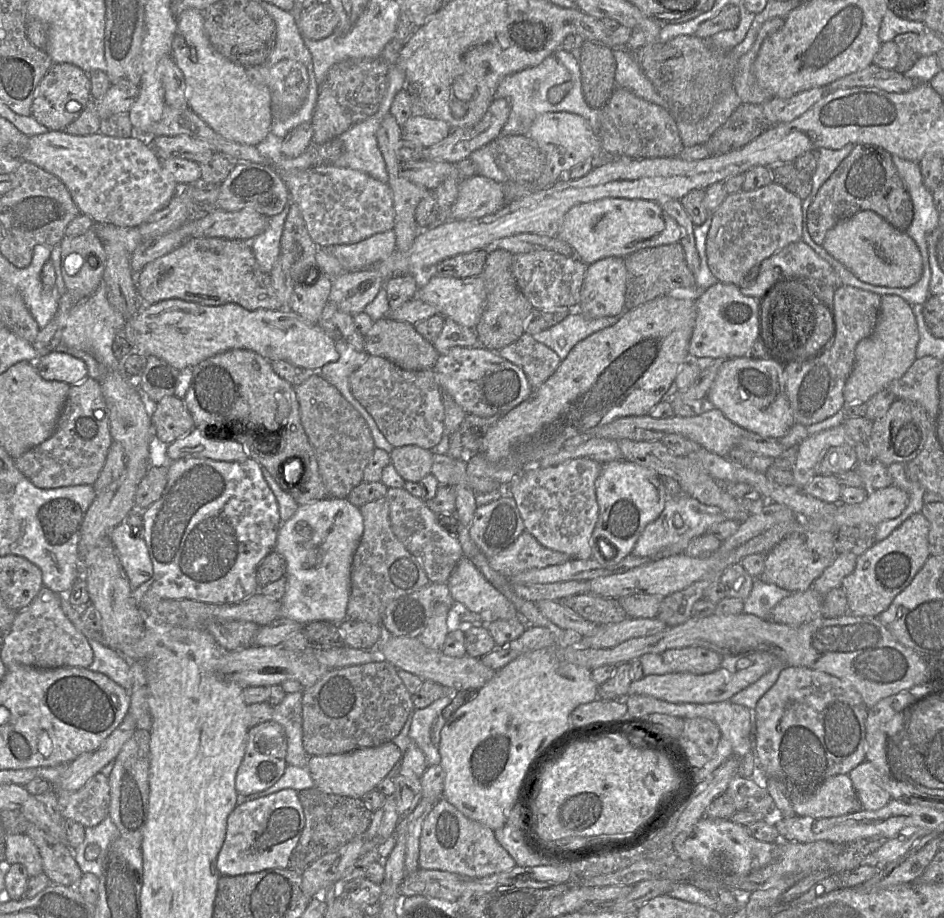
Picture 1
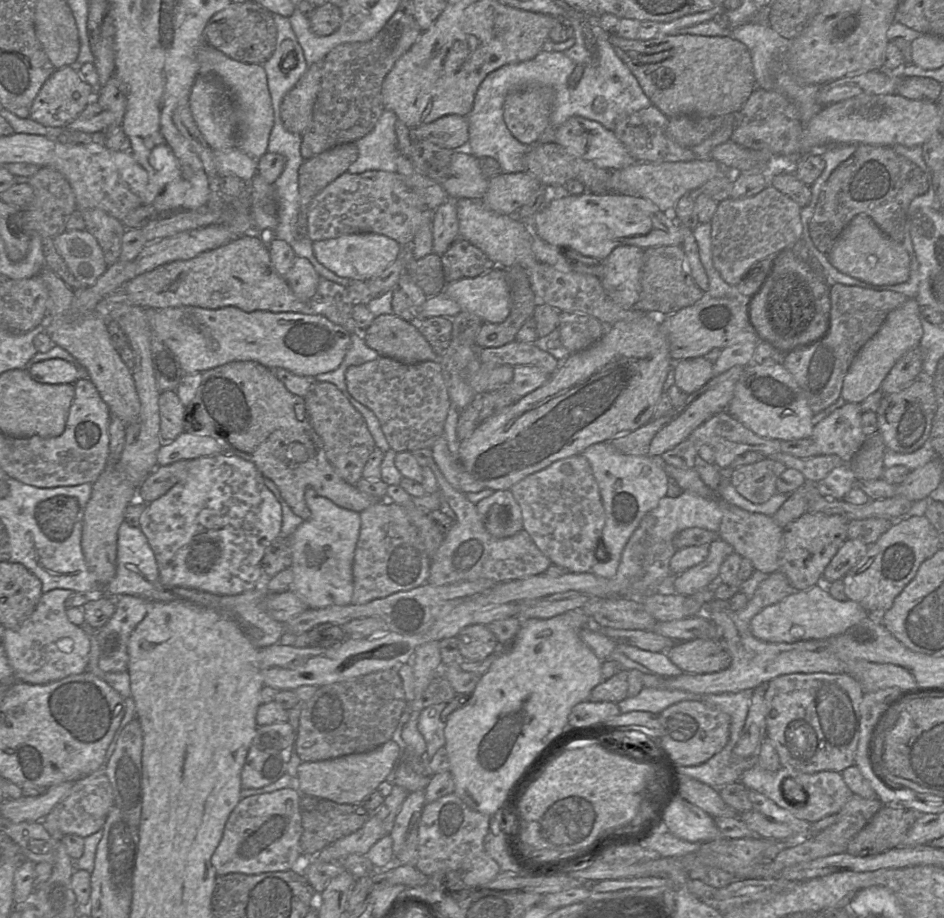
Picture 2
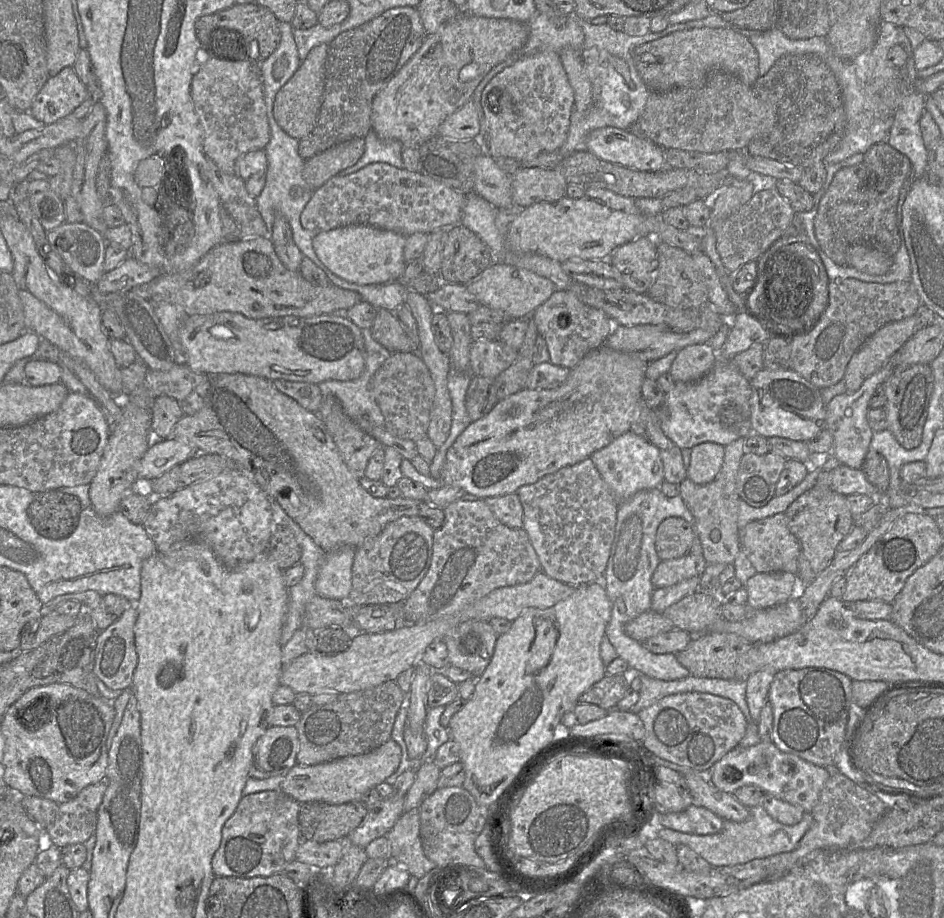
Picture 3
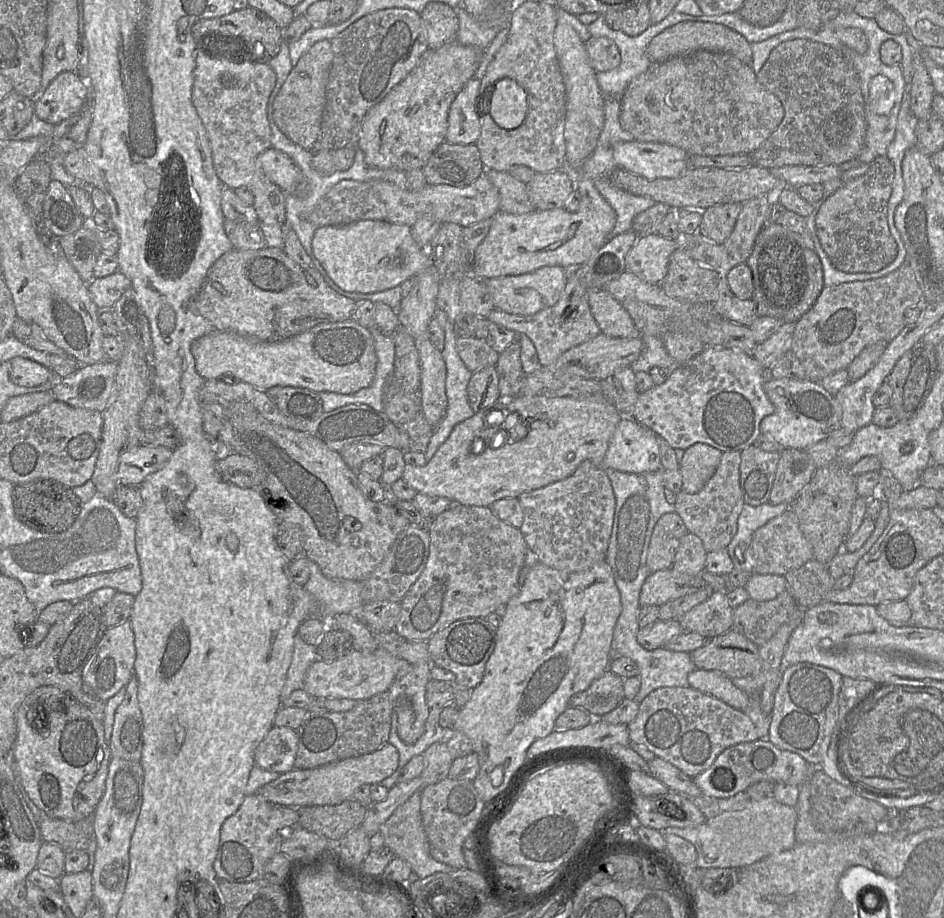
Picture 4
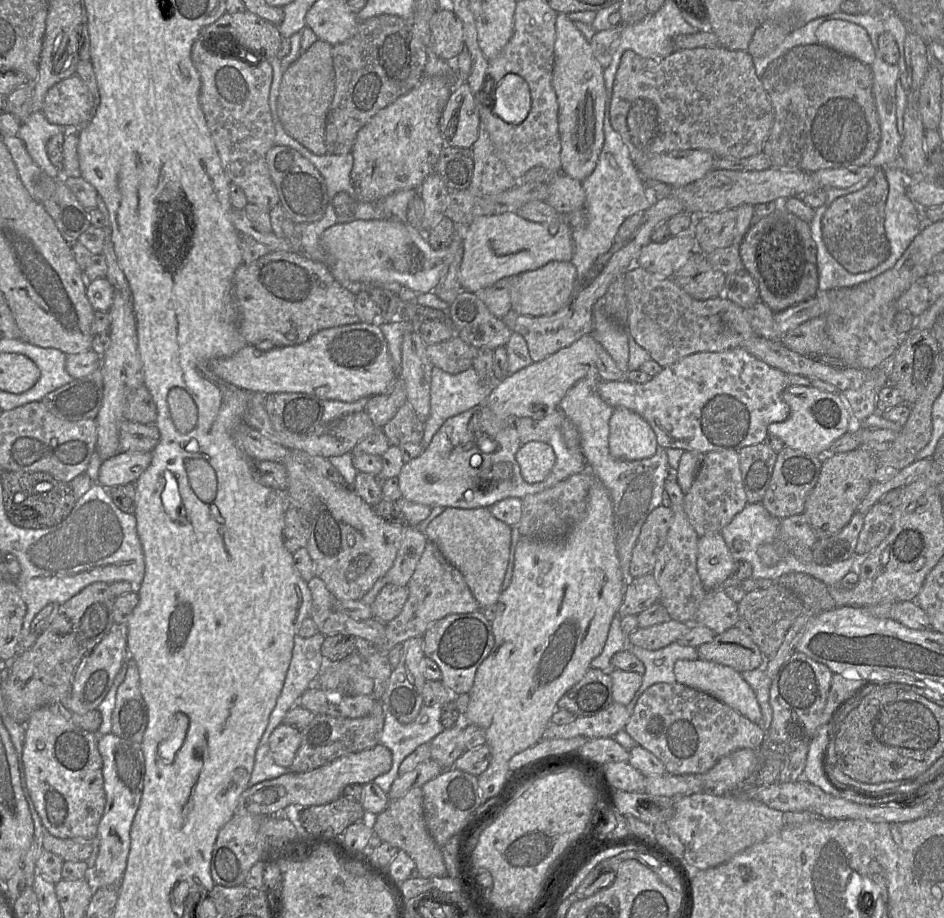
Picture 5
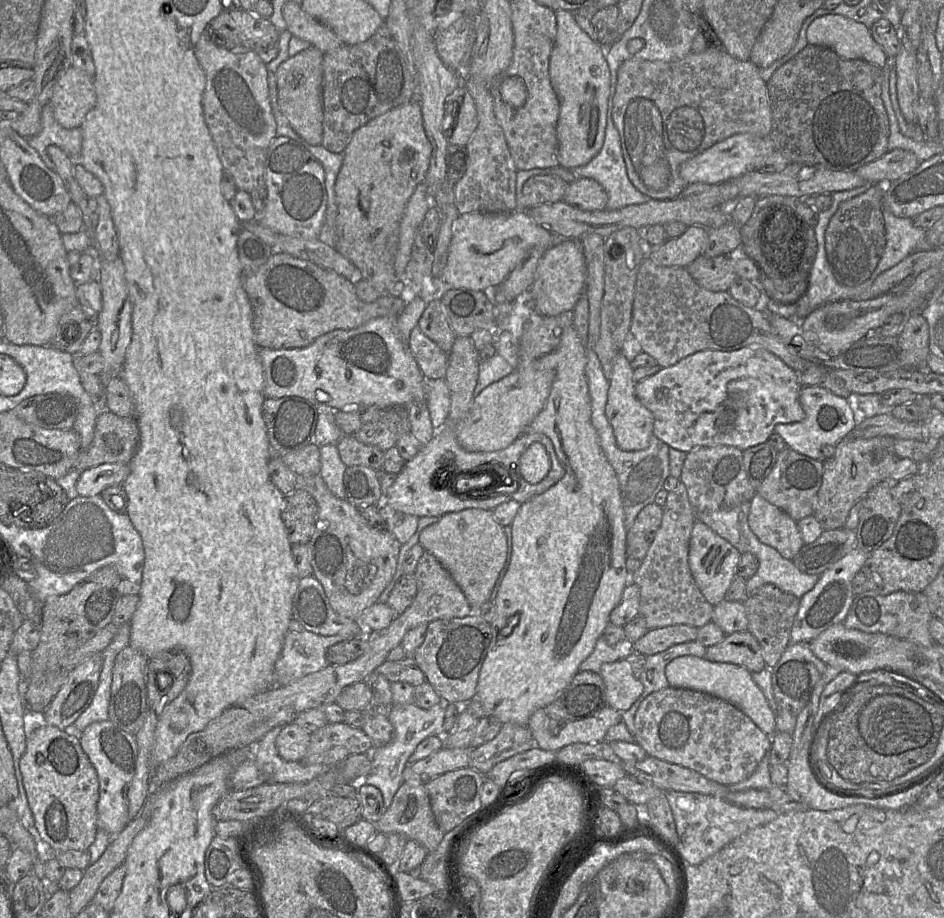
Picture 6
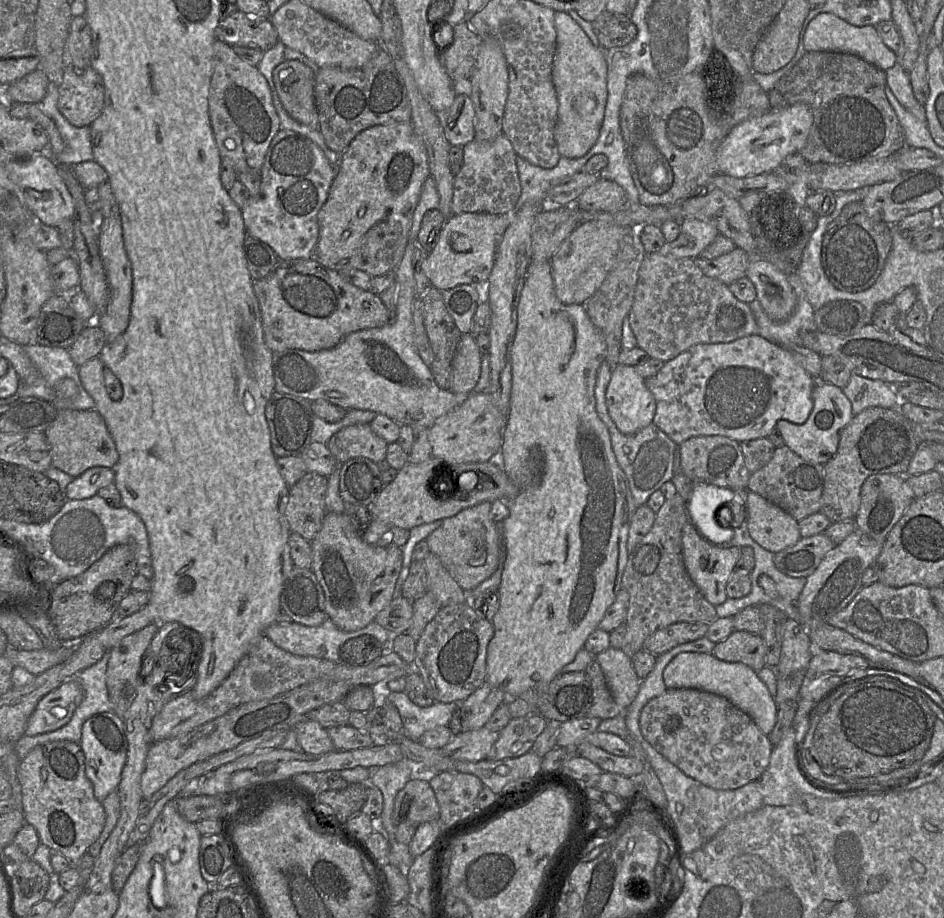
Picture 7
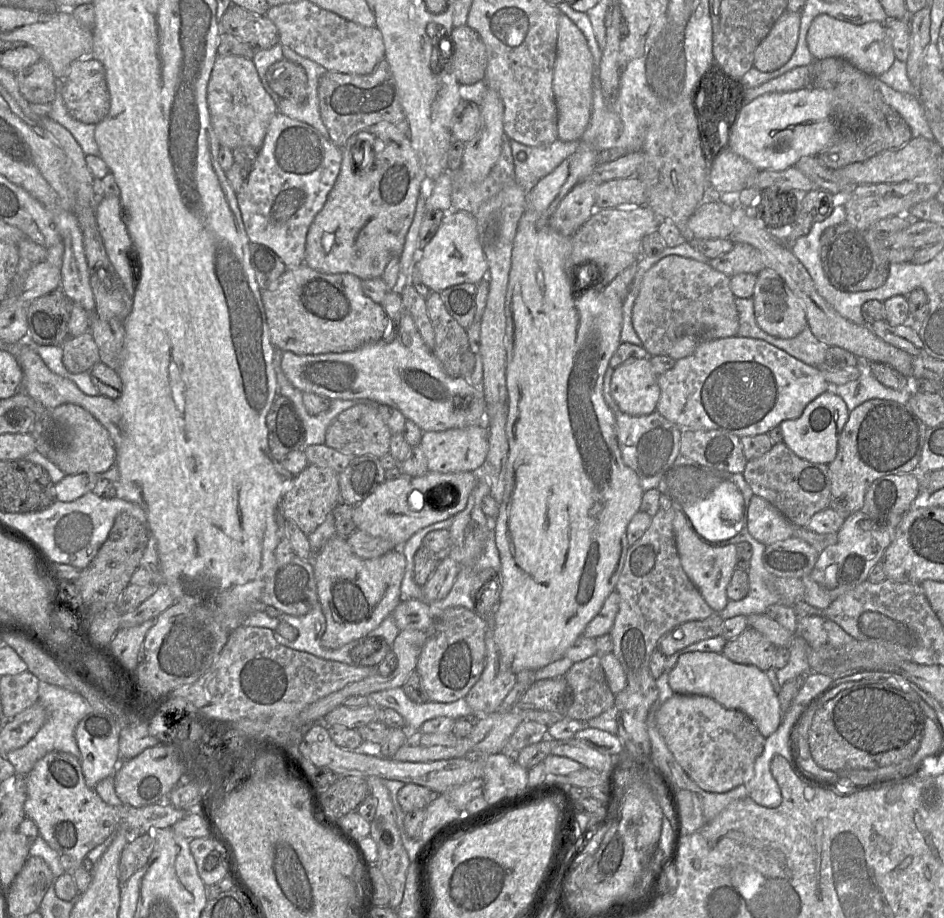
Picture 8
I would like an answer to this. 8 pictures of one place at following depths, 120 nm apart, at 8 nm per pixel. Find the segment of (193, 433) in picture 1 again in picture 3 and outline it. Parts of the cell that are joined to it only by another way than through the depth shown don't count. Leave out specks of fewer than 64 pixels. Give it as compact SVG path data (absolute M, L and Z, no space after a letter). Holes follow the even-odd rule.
M154 439L138 464L138 477L154 479L196 454L193 447L176 439Z

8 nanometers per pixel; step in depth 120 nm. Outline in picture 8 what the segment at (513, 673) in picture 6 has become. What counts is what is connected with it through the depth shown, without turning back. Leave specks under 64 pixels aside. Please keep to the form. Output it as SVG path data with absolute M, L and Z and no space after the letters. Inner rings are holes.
M524 211L519 219L513 241L511 269L505 301L507 387L505 430L508 441L508 458L505 490L499 505L499 513L495 520L494 529L496 545L500 555L502 589L500 601L494 613L493 637L501 658L515 674L523 670L537 670L562 659L566 650L582 635L586 625L599 612L605 599L615 591L629 547L626 528L632 517L639 511L644 492L636 473L623 462L618 447L615 417L605 403L602 394L605 371L609 366L612 355L621 343L623 300L614 291L603 291L605 286L600 282L595 282L582 293L573 295L572 286L575 290L579 290L580 285L574 280L574 267L572 283L565 271L565 261L571 252L571 247L571 236L563 235L549 225L537 227L535 214L532 211Z

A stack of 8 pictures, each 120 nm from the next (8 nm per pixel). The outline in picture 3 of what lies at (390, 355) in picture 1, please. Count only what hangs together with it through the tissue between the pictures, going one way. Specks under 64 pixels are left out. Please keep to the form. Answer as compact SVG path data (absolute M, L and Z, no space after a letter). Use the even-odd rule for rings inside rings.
M378 309L371 329L372 337L390 352L416 352L416 344L410 339L395 312Z

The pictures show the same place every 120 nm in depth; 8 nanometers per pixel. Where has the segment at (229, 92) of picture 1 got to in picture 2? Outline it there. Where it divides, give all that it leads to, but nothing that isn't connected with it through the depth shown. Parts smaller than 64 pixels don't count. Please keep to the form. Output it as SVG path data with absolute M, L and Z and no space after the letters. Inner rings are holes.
M206 43L199 47L196 58L199 64L199 74L218 78L233 96L238 121L236 148L253 158L265 155L273 127L273 108L267 76L262 64L234 60Z

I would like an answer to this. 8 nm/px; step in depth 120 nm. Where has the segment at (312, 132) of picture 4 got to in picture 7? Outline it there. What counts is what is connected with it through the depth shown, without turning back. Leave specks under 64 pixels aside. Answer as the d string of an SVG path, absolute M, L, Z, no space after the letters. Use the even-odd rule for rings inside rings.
M283 60L273 70L273 82L286 112L297 122L319 128L314 101L315 72L298 60Z

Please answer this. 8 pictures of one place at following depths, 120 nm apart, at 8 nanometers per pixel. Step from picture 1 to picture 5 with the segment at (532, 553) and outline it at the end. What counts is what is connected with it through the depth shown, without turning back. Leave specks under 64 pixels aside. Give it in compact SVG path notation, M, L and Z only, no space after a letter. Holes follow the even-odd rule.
M429 540L407 588L407 601L400 614L385 624L385 638L382 643L371 643L379 652L387 654L393 647L409 638L423 637L431 624L449 614L465 614L481 609L462 573L449 563L436 544Z

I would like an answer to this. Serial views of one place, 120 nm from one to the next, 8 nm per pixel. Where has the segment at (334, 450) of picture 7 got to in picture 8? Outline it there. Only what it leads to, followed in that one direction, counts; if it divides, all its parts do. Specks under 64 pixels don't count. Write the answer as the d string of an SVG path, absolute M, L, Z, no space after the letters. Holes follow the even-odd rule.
M359 403L341 412L335 418L326 431L324 444L355 457L371 454L381 458L389 453L391 435L378 409Z

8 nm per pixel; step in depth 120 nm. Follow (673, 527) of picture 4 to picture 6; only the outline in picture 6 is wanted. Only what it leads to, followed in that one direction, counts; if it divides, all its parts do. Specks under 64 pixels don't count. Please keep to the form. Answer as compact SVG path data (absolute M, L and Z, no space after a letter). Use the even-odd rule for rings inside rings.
M651 503L645 506L638 514L637 518L635 519L635 522L633 525L628 529L627 532L627 551L626 551L626 567L629 572L629 581L630 581L630 575L635 573L641 566L649 547L656 535L657 530L659 529L662 521L663 516L663 507L659 506L658 504Z

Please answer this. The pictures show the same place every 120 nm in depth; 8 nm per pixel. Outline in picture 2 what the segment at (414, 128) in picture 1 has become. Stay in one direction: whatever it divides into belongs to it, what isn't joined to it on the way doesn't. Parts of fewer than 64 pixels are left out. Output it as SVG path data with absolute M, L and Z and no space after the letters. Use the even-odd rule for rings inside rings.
M446 115L412 130L416 140L427 140L453 151L469 141L468 118L459 115Z

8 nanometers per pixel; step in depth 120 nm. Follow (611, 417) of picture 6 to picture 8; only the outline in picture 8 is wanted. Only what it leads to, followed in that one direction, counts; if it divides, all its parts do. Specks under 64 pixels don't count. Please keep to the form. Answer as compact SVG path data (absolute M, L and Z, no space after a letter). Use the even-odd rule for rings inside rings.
M647 358L629 359L613 370L610 392L619 409L632 416L656 411L660 398L656 375Z

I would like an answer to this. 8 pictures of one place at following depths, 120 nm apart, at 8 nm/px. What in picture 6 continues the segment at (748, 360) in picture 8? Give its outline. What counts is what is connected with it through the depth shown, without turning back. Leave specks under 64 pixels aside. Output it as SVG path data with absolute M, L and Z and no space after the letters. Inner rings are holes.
M747 346L732 351L702 350L688 355L675 364L661 368L656 374L636 383L635 394L639 401L653 414L653 434L668 446L685 453L698 447L712 447L718 445L734 446L740 450L757 444L767 442L773 433L774 426L778 423L800 422L804 419L804 411L799 402L801 384L798 381L798 373L791 369L779 357L768 350L758 346Z

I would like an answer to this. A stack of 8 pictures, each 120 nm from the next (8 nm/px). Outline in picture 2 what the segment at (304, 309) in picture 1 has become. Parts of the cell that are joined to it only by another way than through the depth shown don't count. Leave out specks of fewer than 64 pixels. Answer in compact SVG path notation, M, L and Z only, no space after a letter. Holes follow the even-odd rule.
M302 257L294 259L286 276L292 292L301 301L309 301L314 296L320 278L310 261Z

